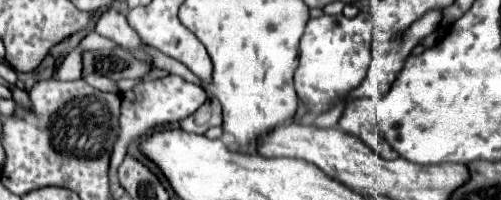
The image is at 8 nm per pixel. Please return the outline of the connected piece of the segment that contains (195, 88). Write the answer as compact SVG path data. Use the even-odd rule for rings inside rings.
M147 81L147 83L135 85L131 91L125 91L121 95L121 115L119 115L121 137L113 147L109 179L113 179L113 175L117 173L117 165L125 159L125 151L131 141L147 135L157 125L179 123L179 119L185 119L191 113L195 113L205 103L205 99L207 99L205 91L199 85L193 85L187 81Z

